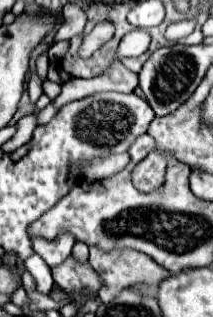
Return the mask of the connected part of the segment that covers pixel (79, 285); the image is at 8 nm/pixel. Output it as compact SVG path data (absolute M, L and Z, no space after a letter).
M73 254L63 264L53 266L51 272L55 284L73 296L95 296L103 284L93 266L89 262L77 262Z

